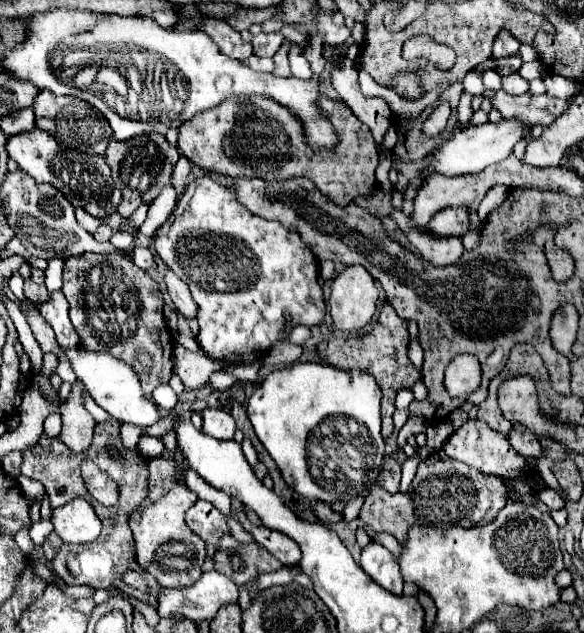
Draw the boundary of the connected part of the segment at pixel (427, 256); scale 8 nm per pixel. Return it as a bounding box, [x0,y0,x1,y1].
[390,208,464,266]

